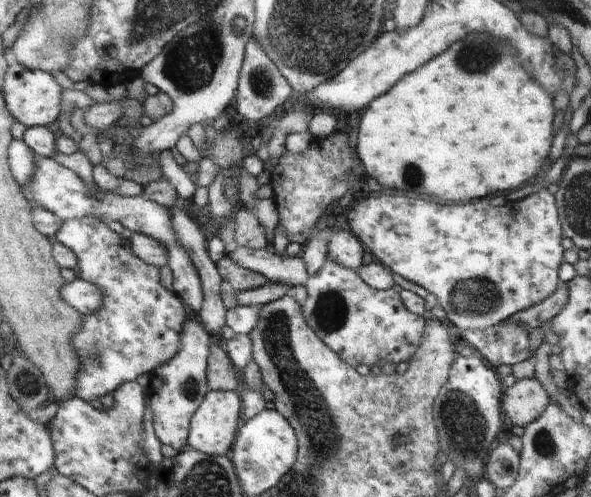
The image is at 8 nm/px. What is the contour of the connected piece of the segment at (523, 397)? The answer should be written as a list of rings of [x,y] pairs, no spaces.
[[[536,378],[517,380],[506,389],[503,409],[513,425],[533,424],[549,405],[549,397]]]

